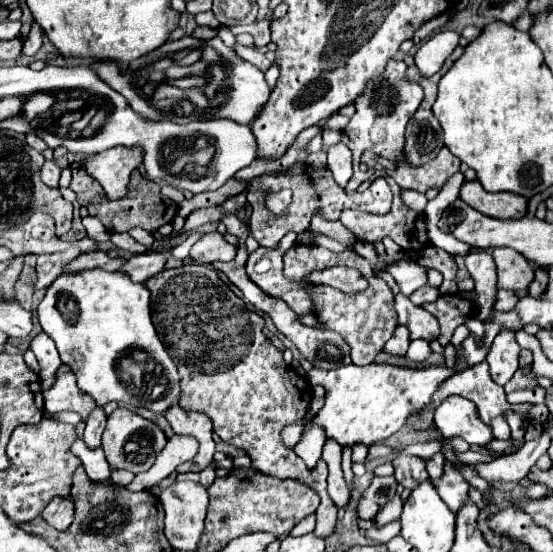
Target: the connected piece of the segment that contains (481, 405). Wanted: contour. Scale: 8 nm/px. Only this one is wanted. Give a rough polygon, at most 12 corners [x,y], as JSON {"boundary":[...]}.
{"boundary":[[477,363],[443,381],[433,395],[439,405],[449,395],[473,401],[489,423],[515,409],[505,391],[489,377],[489,365]]}

